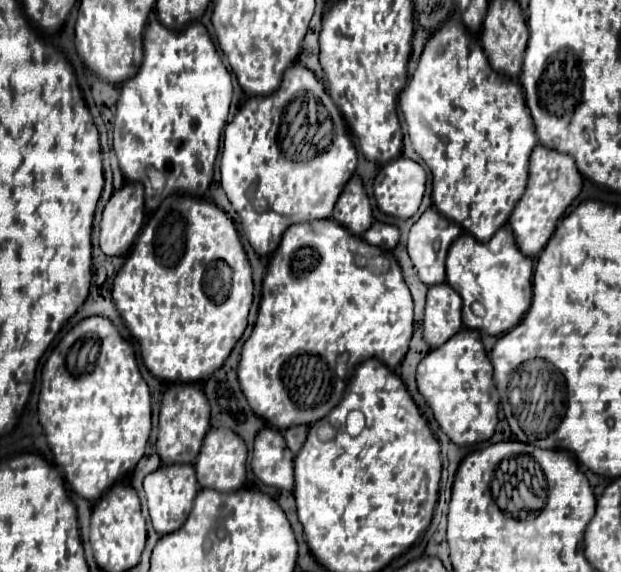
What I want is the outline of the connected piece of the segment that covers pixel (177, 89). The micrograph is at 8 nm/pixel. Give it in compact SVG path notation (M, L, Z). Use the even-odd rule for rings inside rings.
M149 19L143 33L143 63L137 75L129 77L119 85L119 101L113 131L113 149L117 153L119 167L127 181L143 183L147 209L157 209L157 205L173 191L187 191L189 195L203 197L213 179L213 165L219 153L221 133L229 115L231 93L231 75L225 69L201 21L193 21L177 33L159 23L159 19ZM151 169L157 169L165 177L165 193L157 193L157 189L153 187Z

